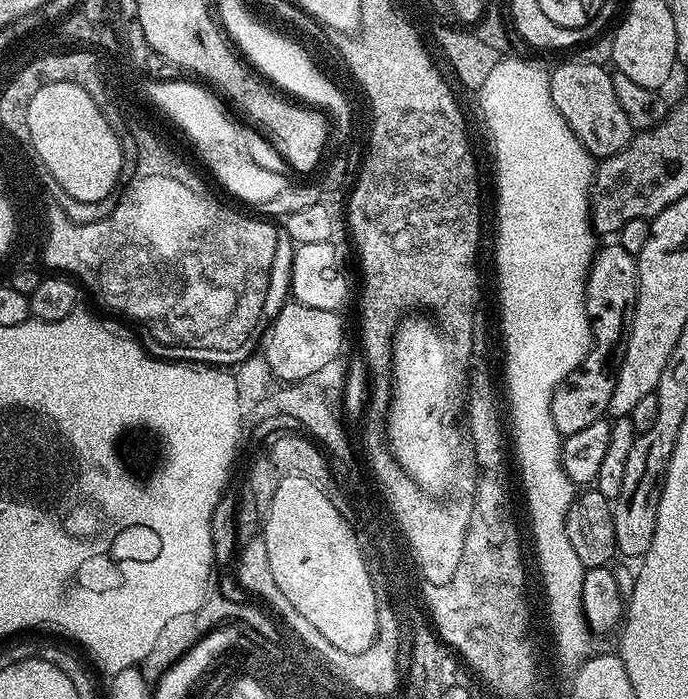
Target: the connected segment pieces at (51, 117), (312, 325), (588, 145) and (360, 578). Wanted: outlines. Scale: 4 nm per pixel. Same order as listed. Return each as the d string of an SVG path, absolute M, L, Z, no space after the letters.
M54 82L42 86L42 90L38 90L38 94L34 94L28 103L28 126L34 150L66 194L90 203L105 199L118 188L116 180L121 179L123 148L115 130L107 124L101 105L85 88L70 82Z
M288 302L278 315L270 320L268 333L262 336L262 357L271 375L278 381L299 382L314 374L326 364L334 362L344 351L344 320L340 312L314 310L314 306L302 306Z
M573 58L569 64L551 69L548 85L554 106L593 158L613 156L628 147L634 129L626 118L626 110L622 110L622 106L618 106L618 98L614 98L614 86L607 67L585 64L583 60Z
M290 477L280 483L273 500L270 502L266 515L264 517L264 529L262 535L266 542L266 551L270 557L270 570L274 573L274 582L278 582L278 590L282 590L282 594L286 594L290 606L294 606L294 610L298 610L299 619L304 620L306 624L314 626L314 630L318 630L318 634L322 634L322 638L334 642L334 646L338 646L340 650L346 650L349 654L362 654L362 650L366 650L372 640L372 595L366 590L366 578L364 576L364 564L359 564L356 547L350 546L350 537L347 530L342 530L340 524L340 516L332 513L332 508L326 506L327 494L323 489L319 488L314 482L306 477Z

